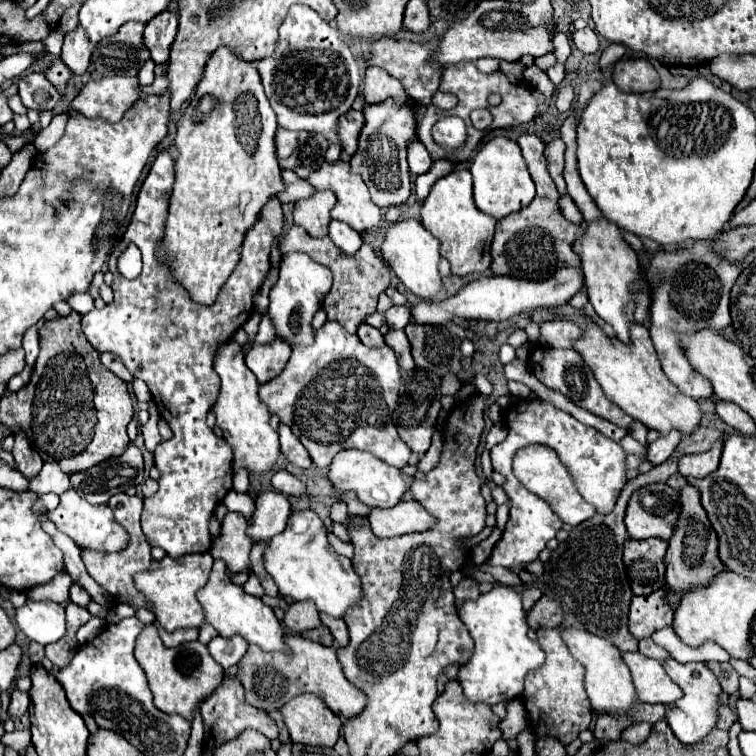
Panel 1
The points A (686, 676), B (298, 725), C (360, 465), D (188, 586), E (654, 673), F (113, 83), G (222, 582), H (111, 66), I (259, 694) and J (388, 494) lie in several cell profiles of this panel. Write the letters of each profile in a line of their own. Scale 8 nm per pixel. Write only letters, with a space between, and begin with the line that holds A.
A
B
C J
D
E
F
G
H
I

